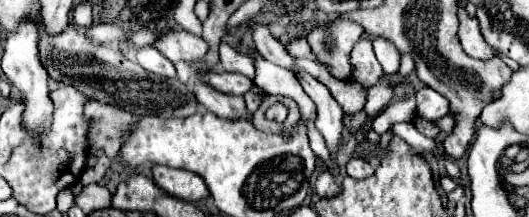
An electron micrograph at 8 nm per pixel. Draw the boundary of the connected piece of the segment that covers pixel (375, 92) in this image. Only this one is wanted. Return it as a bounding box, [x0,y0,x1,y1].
[364,77,392,131]

